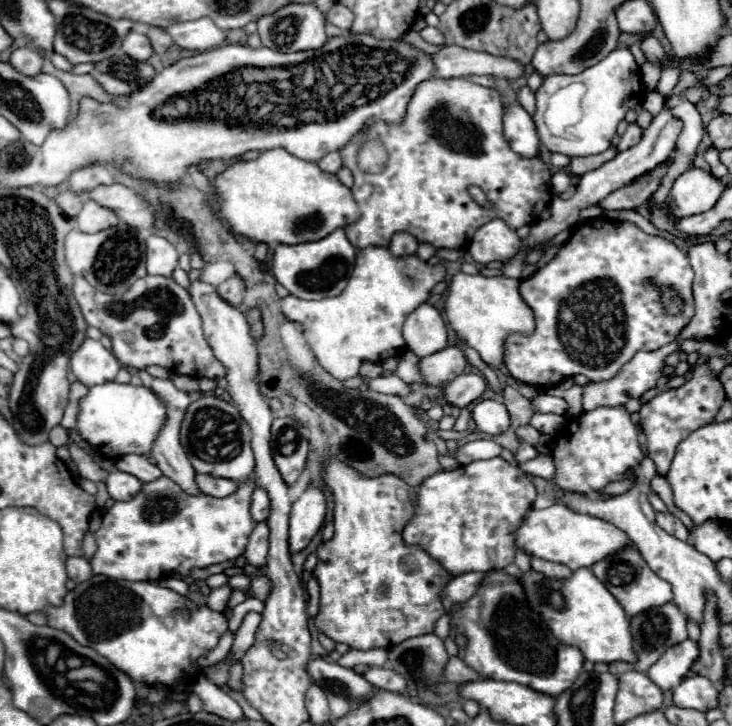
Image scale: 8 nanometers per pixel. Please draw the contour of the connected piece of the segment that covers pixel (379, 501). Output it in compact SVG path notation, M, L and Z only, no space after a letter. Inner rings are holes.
M330 458L324 468L324 482L334 494L334 538L322 542L316 550L318 564L314 576L320 584L320 612L316 616L316 628L334 642L344 642L356 650L392 648L408 638L430 634L434 624L446 608L440 592L454 578L438 560L434 560L418 544L404 544L402 530L416 514L416 488L408 486L394 474L378 478L364 478L356 470L342 464L338 458Z

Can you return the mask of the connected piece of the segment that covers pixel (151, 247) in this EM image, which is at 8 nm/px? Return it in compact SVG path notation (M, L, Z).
M148 236L146 240L146 266L148 274L172 276L172 270L178 266L178 252L162 236Z

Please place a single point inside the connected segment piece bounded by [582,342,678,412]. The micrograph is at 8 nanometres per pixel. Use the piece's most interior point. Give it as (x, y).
(642, 372)

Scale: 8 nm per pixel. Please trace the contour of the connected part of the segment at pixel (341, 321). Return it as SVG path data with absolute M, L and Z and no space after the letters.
M368 246L358 250L352 276L338 296L302 300L288 294L282 298L282 312L288 320L304 326L304 336L314 348L320 366L334 378L346 380L358 376L364 360L382 362L390 356L404 354L404 318L430 298L432 288L444 276L446 268L442 264L428 264L416 254L394 256L386 246Z

